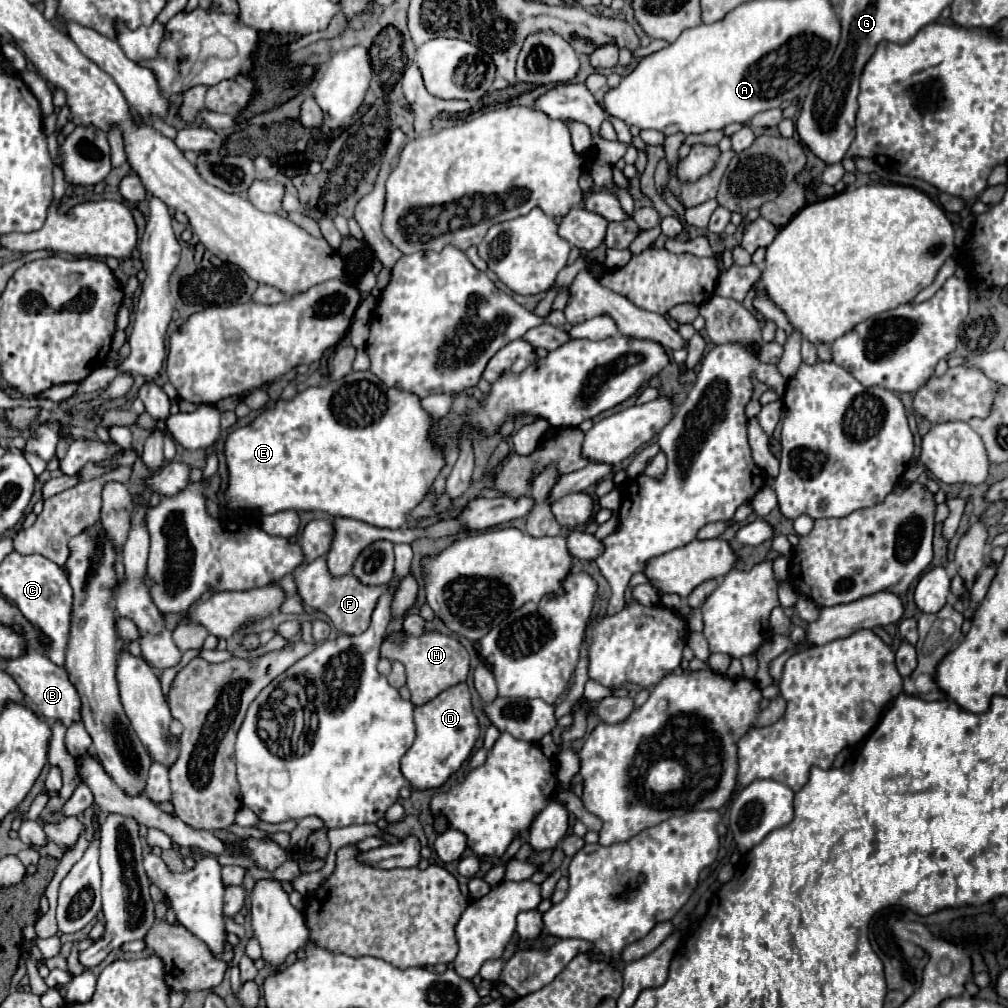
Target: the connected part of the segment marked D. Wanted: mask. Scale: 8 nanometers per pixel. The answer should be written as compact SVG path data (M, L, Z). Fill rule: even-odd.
M466 683L454 685L442 691L436 699L428 701L414 709L416 723L416 739L414 745L402 757L404 761L404 777L412 783L414 789L430 789L440 787L460 765L470 757L470 751L480 737L480 725L472 711L470 691Z

